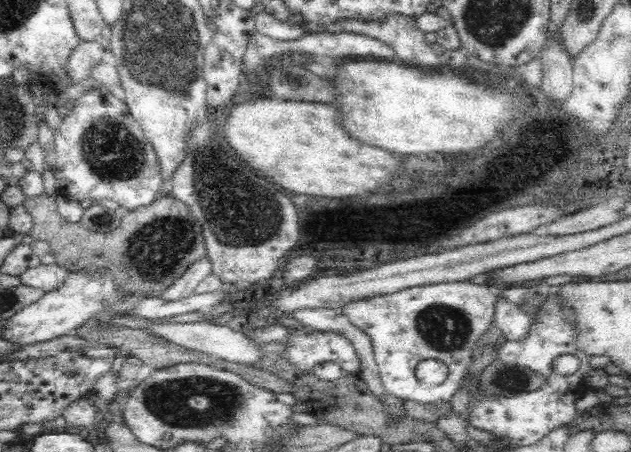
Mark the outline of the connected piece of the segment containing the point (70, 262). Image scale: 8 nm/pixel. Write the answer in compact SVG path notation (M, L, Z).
M167 191L162 193L152 204L122 212L120 227L108 233L96 233L86 229L80 222L70 223L65 220L59 214L55 197L51 197L46 192L38 197L32 197L32 199L26 197L23 207L30 212L33 219L29 235L32 235L36 240L44 240L50 244L51 253L55 255L60 268L66 272L82 271L82 269L93 272L94 269L106 269L116 278L116 284L118 284L120 291L130 292L130 295L148 294L160 297L191 263L206 254L206 240L204 240L202 224L192 216L192 210L182 201L168 195Z

